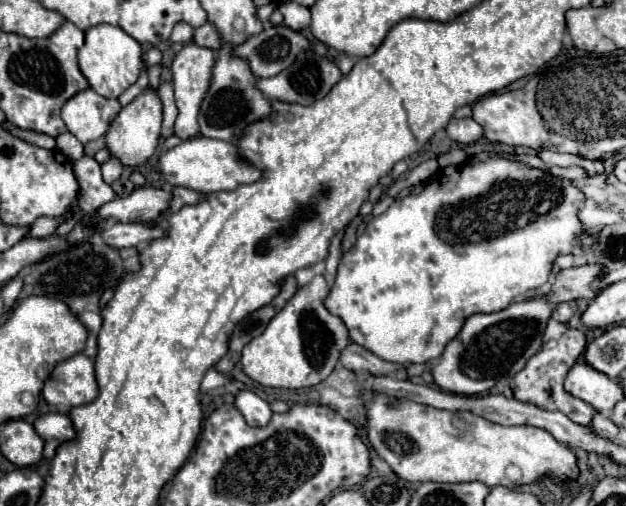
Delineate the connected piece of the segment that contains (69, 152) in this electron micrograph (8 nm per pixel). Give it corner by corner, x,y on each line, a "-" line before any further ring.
65,132
57,138
57,150
63,152
67,158
71,158
71,162
83,156
83,144
71,132

